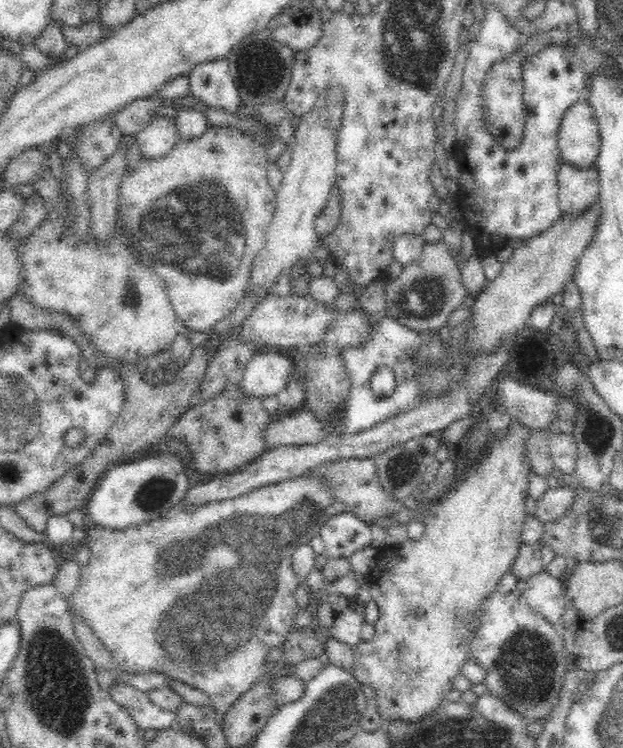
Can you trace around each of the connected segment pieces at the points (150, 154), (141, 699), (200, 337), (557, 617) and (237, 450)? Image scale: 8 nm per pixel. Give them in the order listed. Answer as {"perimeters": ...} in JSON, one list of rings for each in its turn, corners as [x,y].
{"perimeters":[[[[172,116],[154,118],[134,138],[144,158],[162,158],[176,146],[176,140],[180,140],[178,128]]],[[[120,680],[114,682],[108,696],[112,696],[120,706],[128,708],[142,730],[168,730],[176,726],[176,712],[160,708],[146,696],[146,692],[140,692],[130,684],[124,684]]],[[[254,296],[254,298],[242,298],[240,300],[240,304],[222,320],[222,322],[218,322],[212,330],[208,330],[208,332],[192,332],[192,330],[188,330],[188,332],[184,332],[184,338],[186,338],[186,342],[190,342],[192,346],[200,346],[200,344],[204,344],[206,342],[206,338],[210,338],[212,334],[226,334],[228,330],[234,330],[234,328],[238,328],[238,326],[242,326],[242,320],[252,312],[252,308],[254,306],[258,306],[262,302],[262,298],[258,298],[258,296]]],[[[542,572],[520,584],[520,590],[528,598],[532,610],[556,626],[562,622],[562,612],[566,608],[564,582],[558,582],[548,572]]],[[[228,384],[220,394],[202,402],[198,406],[190,406],[178,420],[168,428],[162,440],[186,438],[194,452],[194,466],[210,476],[226,476],[238,472],[244,464],[254,462],[266,452],[264,428],[272,420],[270,412],[264,412],[262,398],[248,396],[240,384]]]]}

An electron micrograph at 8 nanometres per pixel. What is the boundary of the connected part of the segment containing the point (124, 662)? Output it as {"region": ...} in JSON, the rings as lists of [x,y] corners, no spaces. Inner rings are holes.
{"region":[[[308,474],[308,476],[300,476],[300,478],[292,478],[292,480],[282,480],[282,482],[276,482],[276,484],[266,484],[266,486],[260,486],[256,490],[250,490],[248,494],[228,498],[228,500],[214,500],[214,502],[206,502],[206,504],[200,504],[200,506],[194,506],[194,504],[190,506],[188,502],[180,502],[178,506],[168,510],[168,514],[164,514],[164,518],[156,518],[156,520],[148,520],[144,524],[128,526],[126,530],[88,528],[86,530],[86,534],[88,534],[86,544],[92,548],[92,564],[88,568],[82,568],[80,586],[66,598],[68,614],[72,618],[72,612],[78,610],[84,616],[88,616],[88,622],[90,622],[92,630],[96,632],[96,636],[104,644],[104,648],[112,654],[114,666],[120,672],[126,672],[126,674],[160,672],[162,676],[166,676],[170,680],[184,682],[192,688],[196,688],[196,690],[204,690],[210,696],[210,700],[214,702],[214,706],[218,708],[218,718],[222,718],[224,712],[242,694],[248,694],[248,690],[252,690],[252,686],[256,686],[256,682],[260,682],[260,678],[264,678],[264,674],[268,674],[272,670],[278,670],[278,662],[272,662],[268,658],[268,654],[276,646],[286,642],[288,634],[294,628],[294,618],[298,614],[298,604],[296,604],[294,592],[296,592],[296,588],[300,586],[302,580],[294,574],[294,568],[292,568],[294,550],[302,544],[310,544],[310,540],[314,536],[320,536],[322,526],[332,516],[338,516],[344,510],[346,510],[346,504],[342,500],[338,500],[334,494],[330,494],[330,484],[320,482],[320,478],[316,478],[314,474]],[[214,584],[220,586],[222,590],[214,592]],[[152,588],[194,588],[194,590],[152,590]]]}

